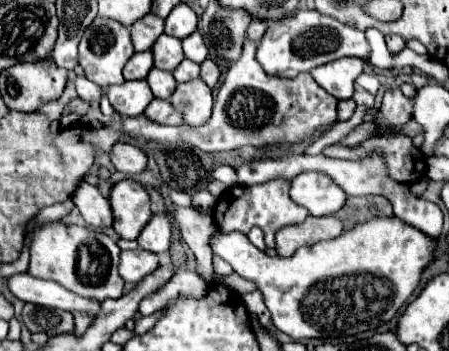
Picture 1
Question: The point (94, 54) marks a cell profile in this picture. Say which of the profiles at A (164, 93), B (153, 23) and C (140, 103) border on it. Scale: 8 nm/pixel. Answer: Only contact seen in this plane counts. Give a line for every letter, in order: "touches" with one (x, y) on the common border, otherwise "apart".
A: apart
B: touches (131, 39)
C: touches (115, 84)

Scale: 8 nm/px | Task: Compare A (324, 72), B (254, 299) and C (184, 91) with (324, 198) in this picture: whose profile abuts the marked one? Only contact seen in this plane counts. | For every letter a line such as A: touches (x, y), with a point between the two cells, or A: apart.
A: apart
B: apart
C: apart

